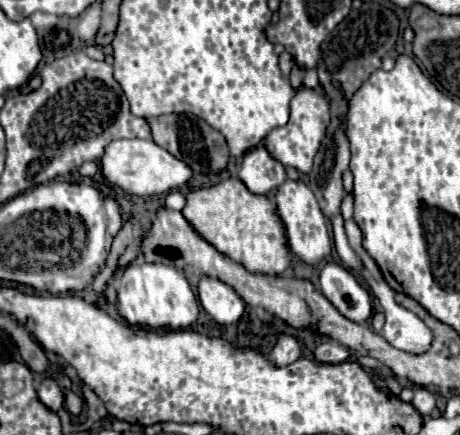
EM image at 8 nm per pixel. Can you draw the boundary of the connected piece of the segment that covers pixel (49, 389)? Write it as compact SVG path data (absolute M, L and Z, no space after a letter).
M44 380L38 388L38 396L40 396L40 402L50 408L52 412L58 412L62 406L64 406L64 396L62 396L62 388L52 380Z

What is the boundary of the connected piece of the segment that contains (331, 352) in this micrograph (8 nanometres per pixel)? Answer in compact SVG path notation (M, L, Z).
M338 342L320 344L314 350L314 360L320 362L320 364L340 364L346 358L348 358L348 350L342 344L338 344Z

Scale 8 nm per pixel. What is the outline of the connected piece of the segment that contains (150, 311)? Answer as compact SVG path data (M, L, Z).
M132 262L124 270L118 288L118 310L128 324L140 324L148 328L182 330L194 324L198 318L198 302L184 274L172 266L146 262Z

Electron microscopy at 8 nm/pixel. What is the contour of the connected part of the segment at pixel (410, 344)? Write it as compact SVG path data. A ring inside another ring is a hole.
M368 270L362 272L368 286L380 300L386 324L382 328L382 336L398 350L410 352L410 354L424 354L432 344L432 332L430 328L410 310L398 306L394 302L394 290L384 280L374 280Z

